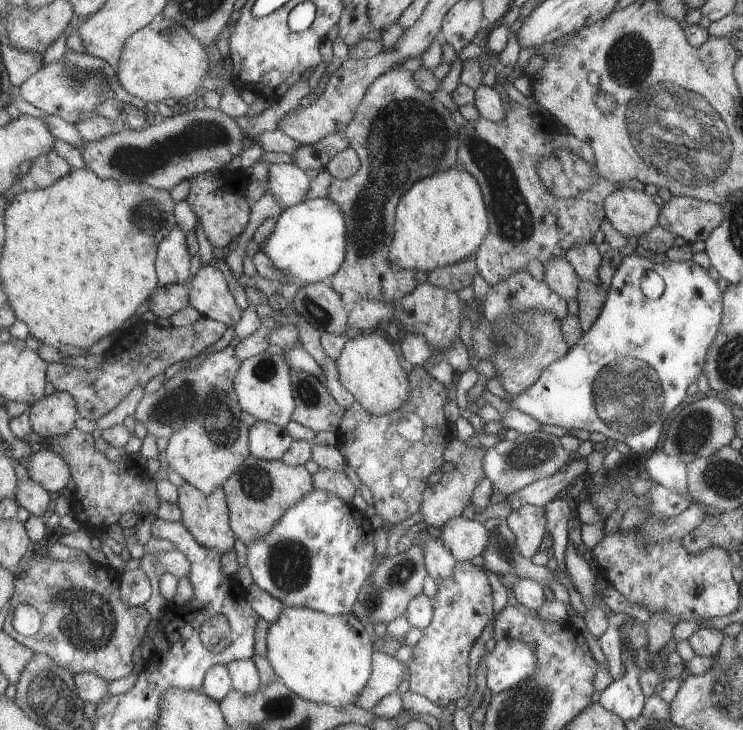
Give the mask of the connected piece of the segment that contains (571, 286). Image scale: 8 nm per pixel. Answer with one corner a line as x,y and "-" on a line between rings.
558,258
545,266
545,284
563,300
577,300
581,281
565,258

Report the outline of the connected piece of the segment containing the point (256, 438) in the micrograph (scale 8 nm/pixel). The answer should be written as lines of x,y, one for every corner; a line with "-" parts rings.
257,421
251,429
251,450
254,457
274,461
282,459
293,444
284,427
267,421

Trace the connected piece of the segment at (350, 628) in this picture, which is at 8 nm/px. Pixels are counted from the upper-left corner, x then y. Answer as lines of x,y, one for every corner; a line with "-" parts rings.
284,608
279,618
270,626
267,639
267,658
276,675
292,692
303,700
320,705
345,708
356,705
358,696
367,687
374,668
375,648
371,633
354,614
329,616
308,608

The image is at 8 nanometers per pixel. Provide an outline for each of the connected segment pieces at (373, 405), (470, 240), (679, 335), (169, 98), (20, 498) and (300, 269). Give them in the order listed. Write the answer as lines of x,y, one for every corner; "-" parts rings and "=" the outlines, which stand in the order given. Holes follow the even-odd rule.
378,330
372,334
354,333
354,339
347,341
340,358
337,360
339,378
355,401
368,413
389,414
399,410
408,401
408,378
400,368
400,360
394,352
394,346
388,344
=
449,169
415,183
399,201
395,212
395,236
388,262
399,270
423,271
443,268
475,256
486,239
490,226
486,204
478,182
468,172
=
636,254
628,256
619,265
615,279
612,280
611,293
608,296
607,303
604,304
599,319
595,321
590,330
583,334
583,338
571,349
571,352
568,352
562,359
556,360
551,367
548,367
543,372
543,375
540,376
539,380
536,380
533,387
523,394
516,397
512,396
512,400
509,401
512,406
511,409
519,409
521,412
535,417
542,425
556,425
566,429
583,429
590,433
602,433
606,435
606,439
610,438
617,442
622,442
634,452
648,452
658,444
658,440
662,436
662,424
664,424
666,416
682,404
682,400
686,398
686,388
692,382
697,382
699,377
703,375
708,352
711,349
711,345
715,343
716,336
719,335
722,319
722,292
720,292
718,284
710,278
708,270
701,268
692,260
675,262
667,259
664,262
653,263
649,259
-
650,270
658,273
666,283
664,294
658,300
648,299
641,290
642,276
646,272
650,272
=
158,16
127,41
115,71
126,93
142,99
152,107
156,102
172,103
196,92
196,88
201,86
202,78
209,74
208,56
209,53
203,48
203,44
187,27
=
14,460
13,463
19,473
19,488
16,488
15,493
18,504
25,507
30,514
43,517
52,504
50,494
30,477
25,463
16,463
=
329,196
306,199
284,208
276,218
276,228
262,251
291,282
327,282
343,267
347,257
347,220
340,204

